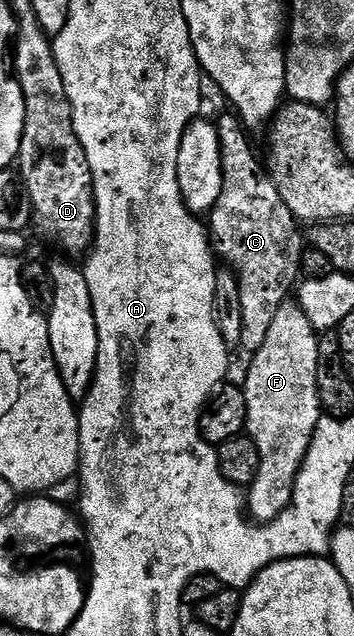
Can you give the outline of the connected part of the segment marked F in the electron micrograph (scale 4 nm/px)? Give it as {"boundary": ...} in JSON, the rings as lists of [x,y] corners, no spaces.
{"boundary":[[[297,302],[283,303],[280,313],[272,321],[272,329],[268,329],[268,338],[260,349],[253,352],[250,368],[246,371],[246,404],[248,417],[246,418],[245,434],[256,445],[260,453],[260,473],[256,473],[256,481],[248,488],[248,515],[253,522],[268,524],[289,505],[294,492],[294,482],[300,473],[300,465],[308,453],[318,428],[319,419],[324,412],[318,400],[318,386],[316,385],[316,361],[318,360],[319,332],[308,321]]]}

